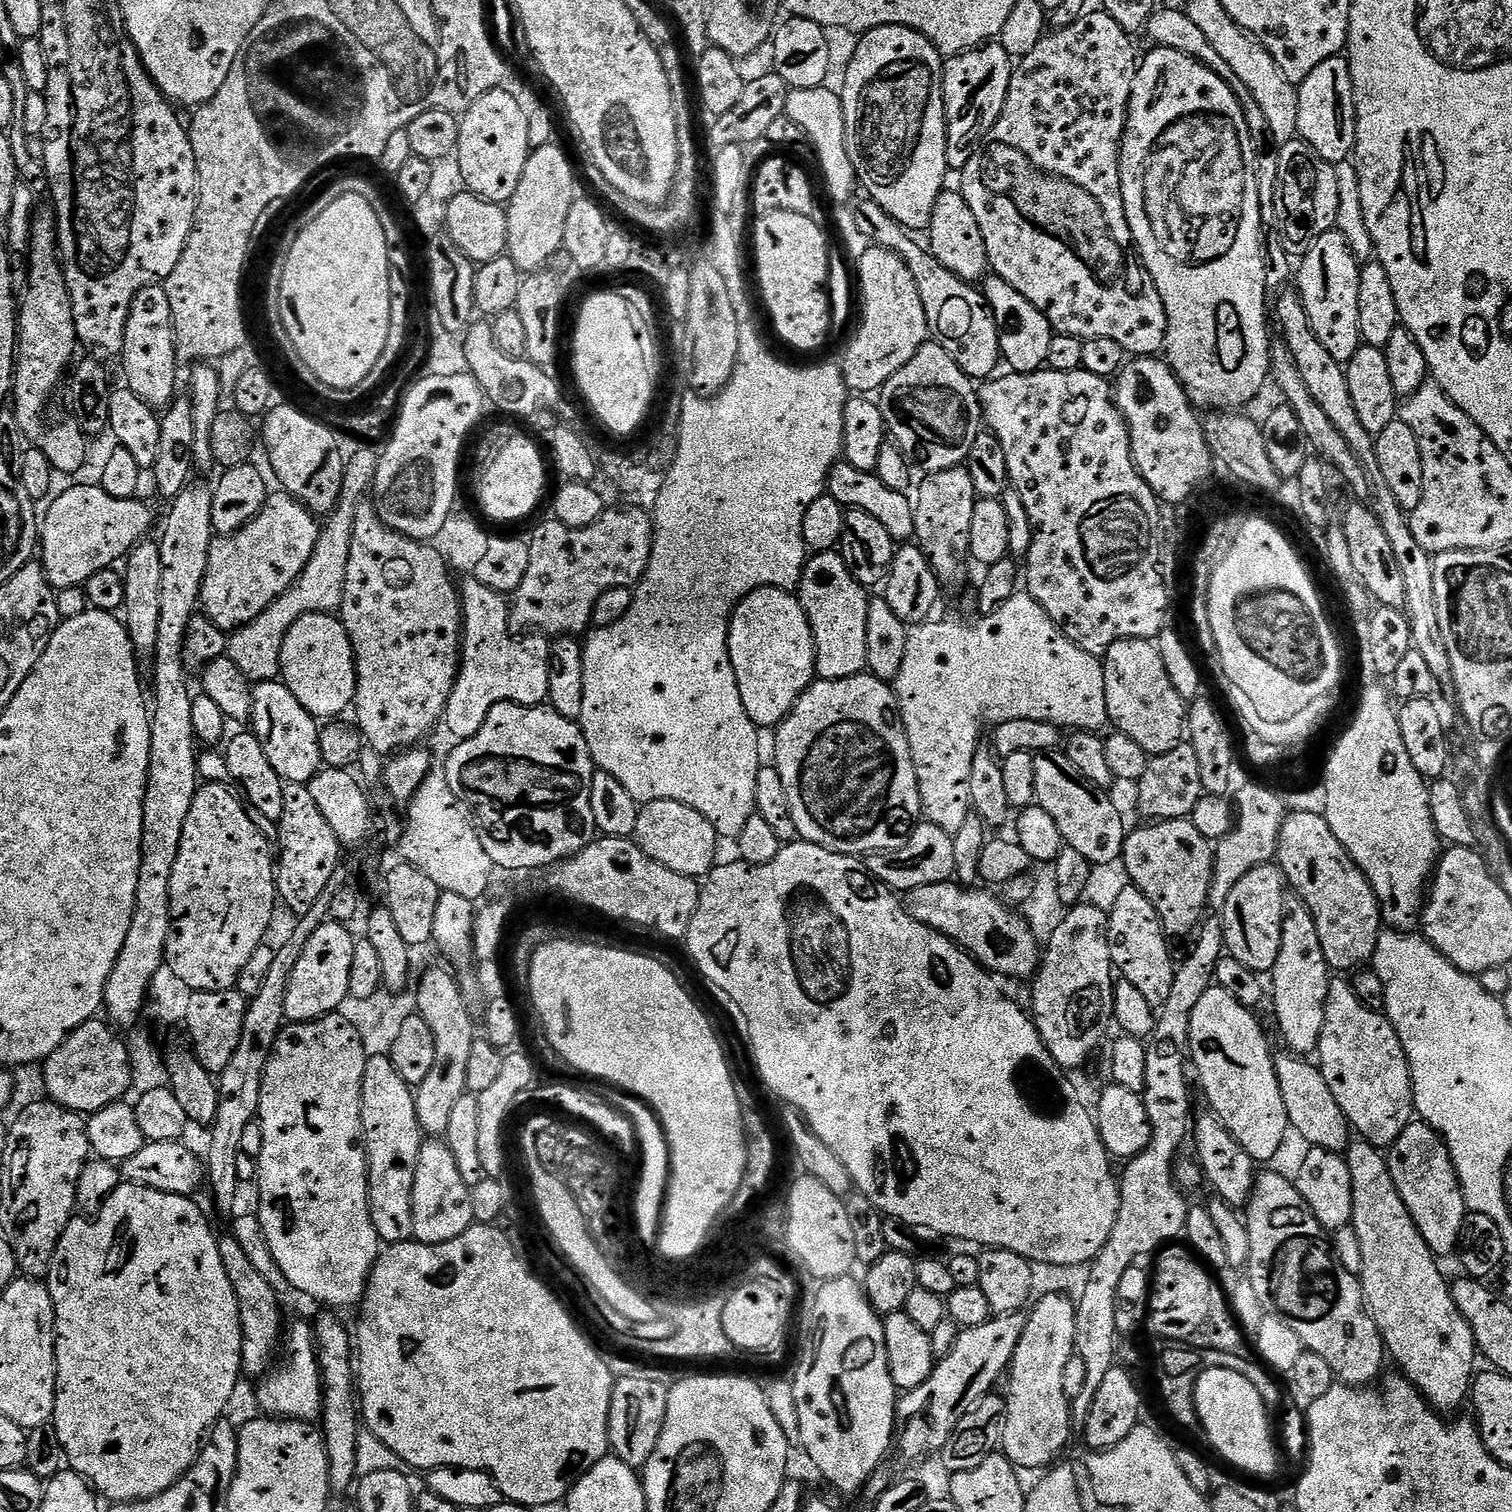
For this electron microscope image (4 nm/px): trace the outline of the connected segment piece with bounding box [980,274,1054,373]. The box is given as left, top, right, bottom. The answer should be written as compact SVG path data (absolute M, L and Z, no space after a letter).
M987 275L980 286L988 308L995 314L999 328L1000 352L1005 365L1013 372L1039 371L1048 360L1053 330L1049 320L1028 298L1025 298L1001 276Z

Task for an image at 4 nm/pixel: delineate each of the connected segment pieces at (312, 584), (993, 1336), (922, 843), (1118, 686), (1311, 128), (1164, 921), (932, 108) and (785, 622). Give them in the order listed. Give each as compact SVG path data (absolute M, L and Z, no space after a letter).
M360 446L356 453L347 457L344 466L344 481L342 482L340 500L336 504L335 511L331 513L329 524L325 523L320 529L320 537L314 546L314 554L310 554L310 562L306 562L306 570L302 570L302 574L292 585L290 590L286 590L286 594L282 594L274 601L269 608L262 610L262 614L258 614L258 618L254 618L249 624L235 629L227 637L226 655L234 662L234 666L238 666L238 670L242 670L242 674L246 674L249 681L259 682L262 680L275 680L280 674L280 651L282 650L282 642L286 638L286 634L290 630L290 626L294 626L294 622L298 622L298 618L302 618L308 612L330 612L335 613L339 609L344 591L346 590L346 562L350 562L350 538L352 537L352 527L354 526L354 514L356 507L362 502L360 496L369 491L372 486L372 479L378 474L378 462L380 461L380 452L372 449L372 446Z
M1023 1311L1012 1312L1008 1316L993 1315L982 1326L963 1329L957 1335L950 1354L939 1357L938 1363L932 1369L930 1378L922 1382L914 1390L903 1393L896 1401L896 1426L898 1431L894 1436L895 1451L900 1451L908 1460L920 1460L923 1456L939 1453L946 1446L948 1436L954 1430L956 1423L973 1408L982 1397L989 1395L996 1383L1001 1383L1002 1377L1007 1373L1014 1350L1018 1346L1018 1338L1022 1338L1024 1321Z
M917 823L908 841L897 852L874 852L867 857L866 871L900 894L912 892L918 886L943 884L954 876L954 842L952 836L938 826Z
M1119 640L1114 642L1114 646L1108 648L1108 653L1102 658L1102 663L1104 666L1104 681L1106 682L1106 710L1111 727L1117 732L1126 734L1126 738L1134 738L1134 742L1138 742L1138 746L1142 746L1142 750L1146 750L1149 757L1166 754L1166 750L1174 750L1174 746L1182 743L1186 736L1186 702L1178 694L1178 690L1174 690L1174 682L1170 682L1170 674L1166 674L1166 662L1162 662L1159 647L1151 640Z
M1343 55L1334 58L1326 58L1322 66L1310 70L1310 78L1306 78L1298 85L1296 94L1298 98L1298 136L1306 141L1326 162L1337 164L1349 159L1356 151L1356 99L1354 98L1354 86L1347 59Z
M1191 819L1158 820L1136 828L1124 837L1122 865L1134 887L1154 906L1165 936L1193 935L1208 908L1213 845L1192 825Z
M878 26L874 30L863 33L859 37L856 49L852 52L852 57L848 60L848 69L844 72L844 88L842 87L842 96L845 101L856 100L856 108L860 111L860 140L864 143L864 156L853 155L852 165L856 171L856 178L861 189L865 188L867 199L874 201L890 218L898 221L903 228L909 230L927 229L934 202L939 198L941 192L945 191L946 184L944 179L950 175L948 159L946 158L946 142L948 141L948 119L944 116L944 60L940 51L929 42L921 32L915 32L913 28L906 26Z
M759 588L746 594L746 598L742 598L734 610L728 627L728 649L730 662L734 666L734 678L738 678L738 690L742 694L742 706L746 706L746 714L750 714L750 722L754 722L757 729L775 729L777 724L788 717L812 681L817 679L814 634L810 630L806 610L802 610L800 605L799 595L789 589Z

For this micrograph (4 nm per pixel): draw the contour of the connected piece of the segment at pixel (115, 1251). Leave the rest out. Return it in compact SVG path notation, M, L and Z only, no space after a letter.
M121 1181L93 1219L76 1216L68 1221L52 1256L52 1265L48 1267L46 1283L56 1318L56 1405L51 1423L64 1448L67 1467L84 1477L97 1493L103 1496L104 1492L103 1499L108 1502L149 1500L170 1490L174 1482L183 1478L192 1469L210 1429L227 1413L224 1411L242 1377L242 1322L238 1314L238 1298L230 1278L226 1278L226 1266L222 1266L217 1233L212 1233L207 1218L200 1216L192 1202L187 1196L157 1192L153 1188Z

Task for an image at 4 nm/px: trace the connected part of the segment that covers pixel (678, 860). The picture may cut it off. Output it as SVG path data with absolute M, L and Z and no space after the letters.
M659 800L643 805L638 814L634 840L651 860L683 876L703 878L712 871L718 860L718 837L714 826L710 826L710 822L706 822L698 810L682 806L682 802Z

